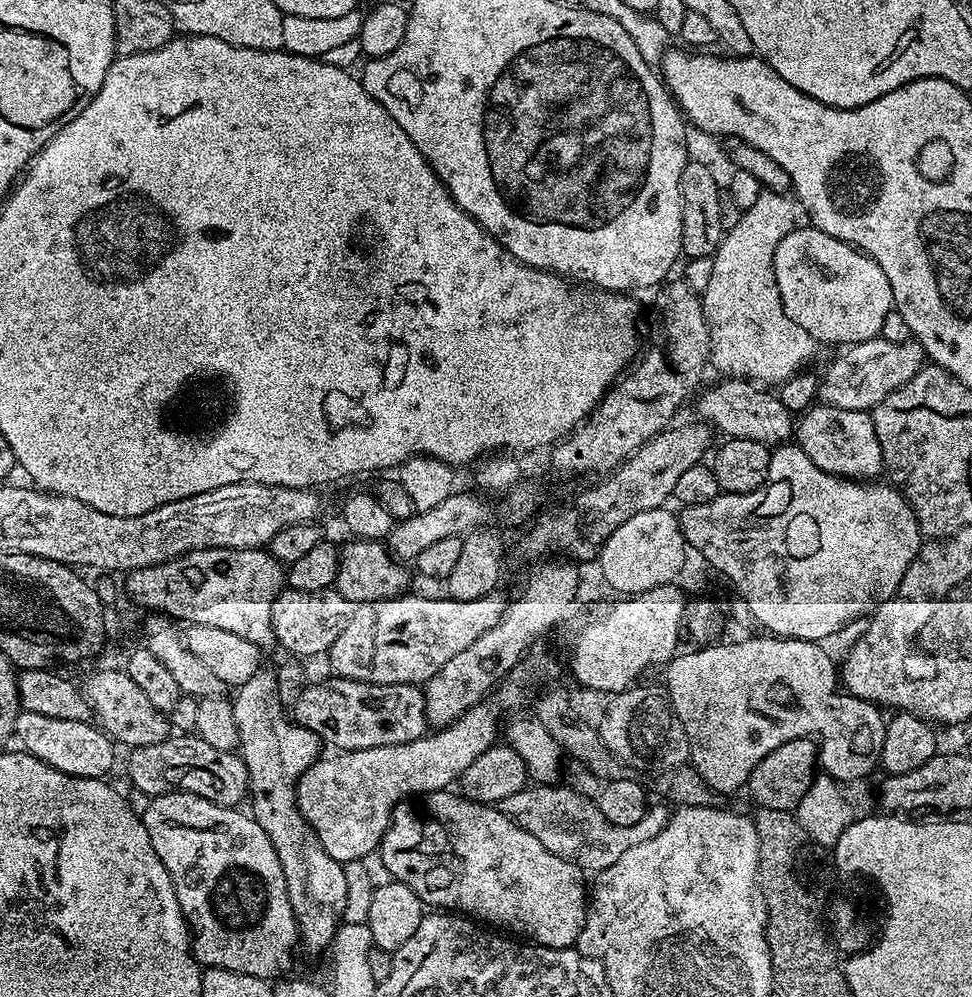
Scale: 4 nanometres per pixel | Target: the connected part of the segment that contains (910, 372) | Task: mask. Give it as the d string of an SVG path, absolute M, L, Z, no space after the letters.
M877 338L845 347L841 352L844 353L829 366L828 373L820 380L819 399L842 410L868 412L891 392L910 382L910 378L914 378L914 374L918 374L926 364L924 349L915 342L899 344Z

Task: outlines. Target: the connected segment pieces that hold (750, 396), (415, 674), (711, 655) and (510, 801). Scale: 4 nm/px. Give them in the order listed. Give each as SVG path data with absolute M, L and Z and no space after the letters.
M743 378L722 380L724 381L721 384L708 389L705 387L699 393L701 396L696 404L695 413L699 419L711 424L717 433L725 432L723 435L728 438L753 439L754 442L767 446L779 446L793 439L794 414L786 410L786 406L782 406L779 395L775 391L761 390L755 383Z
M499 591L470 602L412 595L357 607L354 618L350 618L350 626L342 630L338 642L326 653L337 677L372 684L423 686L450 662L450 658L478 642L488 630L494 630L506 611L505 597L500 597Z
M759 634L760 636L752 636L749 640L736 640L733 644L720 644L721 642L712 642L707 646L700 646L697 652L684 652L672 657L668 661L664 672L664 684L668 687L666 691L666 699L672 705L674 714L678 718L678 722L682 722L684 733L688 739L688 751L690 753L690 764L696 769L698 774L702 776L708 787L721 794L728 792L736 792L747 785L750 774L754 770L754 766L758 766L758 762L762 762L762 758L766 758L766 754L770 754L770 750L774 750L778 746L782 746L786 741L796 740L799 736L811 737L815 734L818 740L818 764L827 775L831 776L837 782L845 782L844 780L860 780L863 776L871 774L880 764L880 755L882 754L882 742L884 741L885 717L880 717L881 709L873 704L870 700L863 700L857 696L850 696L843 691L836 692L836 684L838 688L838 668L832 665L832 660L823 652L821 645L814 640L789 640L782 636L774 636L771 634Z
M556 784L529 786L518 794L510 794L510 798L500 801L498 807L514 823L522 826L522 830L534 834L534 838L538 838L538 842L542 842L550 854L558 854L558 858L574 862L588 874L606 870L606 866L614 866L614 862L618 862L626 850L654 838L654 834L666 826L670 815L667 807L652 806L642 822L634 822L634 826L614 826L614 822L606 822L602 810L591 795L583 796L572 788L560 787Z

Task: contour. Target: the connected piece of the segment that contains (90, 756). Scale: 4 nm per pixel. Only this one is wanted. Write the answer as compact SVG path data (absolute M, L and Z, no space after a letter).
M21 711L14 736L17 741L20 739L19 747L23 751L62 774L78 778L98 780L107 777L116 760L117 749L112 737L92 722L65 722L63 718L46 718L46 714Z

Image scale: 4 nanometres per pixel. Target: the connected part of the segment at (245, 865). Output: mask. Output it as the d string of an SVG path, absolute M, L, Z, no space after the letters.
M167 792L161 796L151 797L145 804L148 805L142 808L142 819L146 826L146 834L150 834L150 846L154 846L154 854L158 854L158 858L162 858L162 866L166 866L166 870L174 882L178 906L182 910L185 922L188 923L192 955L195 956L197 964L204 968L234 970L238 974L250 974L266 981L271 981L272 976L283 977L287 973L284 971L292 964L292 951L298 948L298 929L286 890L286 878L282 874L282 862L278 862L278 854L274 850L270 838L266 838L266 830L262 830L262 826L258 826L258 822L252 819L247 811L241 810L239 807L223 808L206 798L189 792Z

